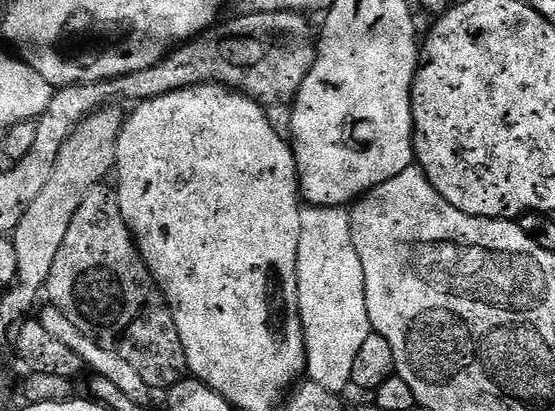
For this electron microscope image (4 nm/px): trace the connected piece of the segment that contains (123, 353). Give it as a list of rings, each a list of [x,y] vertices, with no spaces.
[[[105,183],[89,191],[86,199],[82,199],[82,207],[74,211],[74,220],[70,222],[70,231],[66,231],[66,240],[54,258],[54,267],[50,267],[46,297],[51,304],[82,335],[94,339],[98,347],[106,347],[106,351],[114,351],[126,363],[131,363],[146,379],[148,388],[153,391],[166,391],[174,383],[183,381],[189,376],[186,363],[186,351],[182,351],[182,339],[178,339],[178,327],[174,327],[174,315],[164,298],[164,292],[146,267],[142,255],[132,238],[132,232],[126,227],[126,219],[122,219],[120,194],[111,184]]]

